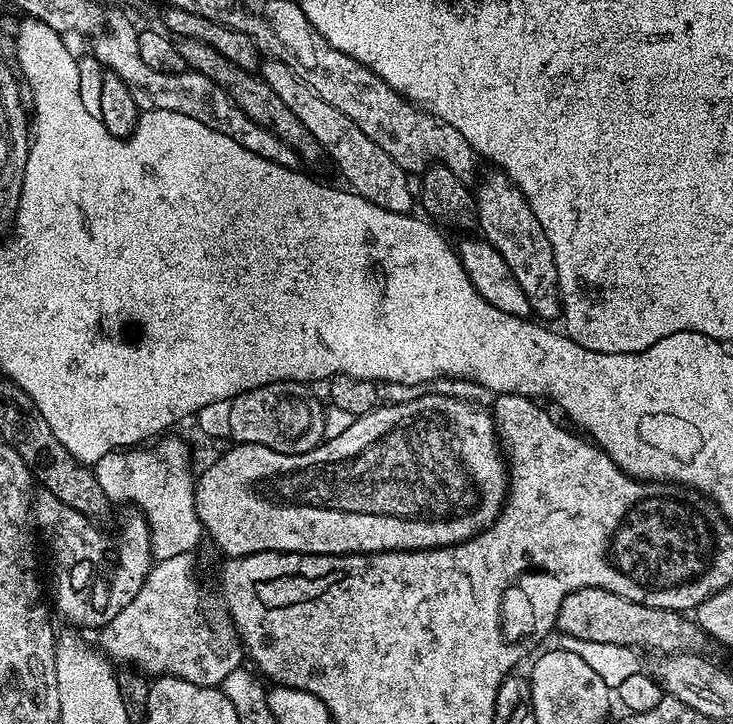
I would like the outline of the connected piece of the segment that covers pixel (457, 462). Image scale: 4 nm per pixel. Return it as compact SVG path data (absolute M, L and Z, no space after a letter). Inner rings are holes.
M416 394L403 404L388 402L383 406L377 406L365 416L355 417L345 432L340 432L337 436L329 435L318 447L306 454L286 454L257 444L233 443L232 448L225 450L224 460L214 461L201 476L200 474L198 476L199 517L206 526L207 539L216 540L217 546L224 548L223 555L228 558L249 556L258 550L301 552L323 556L349 556L355 552L409 552L419 548L441 548L466 542L478 533L484 532L497 520L508 498L510 469L493 418L491 411L481 412L478 405L471 404L468 400L459 400L456 396Z

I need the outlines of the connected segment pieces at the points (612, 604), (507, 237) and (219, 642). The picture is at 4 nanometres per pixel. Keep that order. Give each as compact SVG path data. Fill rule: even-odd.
M583 588L566 594L558 610L556 628L565 636L582 638L582 642L606 642L633 650L649 648L655 654L704 654L709 651L707 648L710 645L708 633L701 630L691 615L642 606L642 602L630 602L630 598L622 598L622 594L601 588Z
M488 170L479 177L474 188L476 198L476 218L483 239L487 240L502 258L506 258L506 266L518 278L518 286L522 286L522 294L526 294L531 315L540 322L552 322L561 315L560 287L558 286L558 268L554 266L554 250L550 246L550 238L546 238L546 230L542 230L542 222L534 218L534 210L530 210L530 202L522 194L517 184L499 170Z
M186 553L153 563L142 590L134 594L134 599L118 613L118 618L99 629L98 648L109 661L120 666L131 666L152 678L177 676L203 688L220 686L231 671L245 663L244 646L240 643L239 634L233 629L232 619L227 611L220 606L209 612L204 609L204 596L200 593L199 582L196 581L195 558L193 553Z

